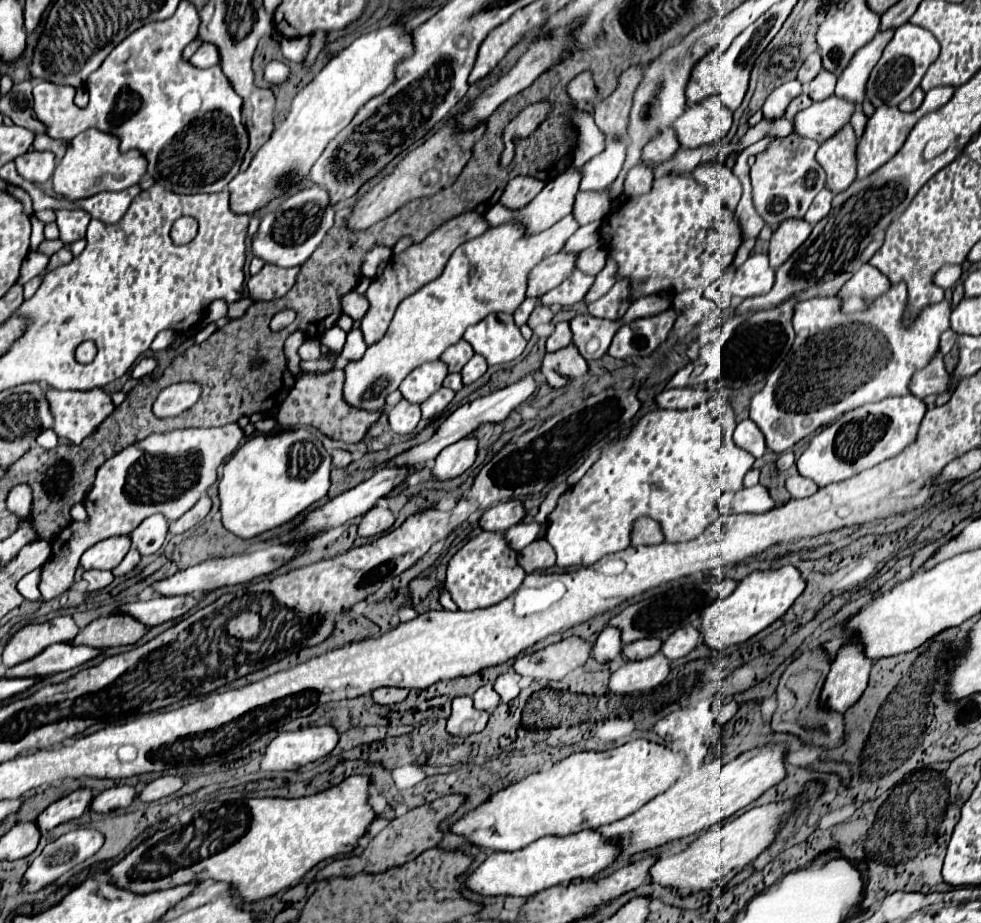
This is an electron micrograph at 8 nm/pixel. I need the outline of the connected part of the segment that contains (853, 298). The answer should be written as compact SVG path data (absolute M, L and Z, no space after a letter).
M862 264L862 268L842 286L838 298L842 300L844 312L856 312L868 308L866 300L872 300L890 290L890 280L870 264Z

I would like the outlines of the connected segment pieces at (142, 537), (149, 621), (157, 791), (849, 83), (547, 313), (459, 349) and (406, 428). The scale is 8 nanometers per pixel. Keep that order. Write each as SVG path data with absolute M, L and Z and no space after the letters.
M152 514L150 518L146 518L132 534L132 546L140 552L140 556L148 556L148 554L156 554L166 538L168 532L168 522L162 514Z
M186 594L186 596L158 596L148 602L132 602L120 608L124 614L132 614L136 620L140 620L144 626L158 626L168 620L176 620L184 616L188 610L192 610L198 604L198 596Z
M162 776L150 784L146 784L142 790L140 790L140 796L138 800L142 802L154 802L154 800L160 800L160 798L166 798L174 792L178 792L182 786L184 786L184 778L182 776Z
M894 30L878 32L864 48L858 50L858 54L852 58L848 68L838 76L836 84L836 96L846 98L850 102L860 104L866 96L866 82L870 76L870 70L876 66L876 62L882 56L882 50L892 40Z
M536 306L528 318L528 326L534 330L538 324L548 324L552 320L554 312L548 306Z
M460 340L458 344L450 346L450 350L446 350L440 360L448 366L448 372L460 372L464 368L464 364L474 356L472 346L466 340Z
M402 400L390 410L388 422L390 422L390 428L392 428L394 434L406 436L420 422L420 406L418 404L410 404L408 400Z

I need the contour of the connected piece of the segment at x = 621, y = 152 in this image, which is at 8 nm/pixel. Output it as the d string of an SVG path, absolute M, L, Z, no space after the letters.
M610 140L606 150L594 156L586 166L582 166L584 176L580 190L584 192L608 192L612 182L618 178L626 156L626 144L622 140Z

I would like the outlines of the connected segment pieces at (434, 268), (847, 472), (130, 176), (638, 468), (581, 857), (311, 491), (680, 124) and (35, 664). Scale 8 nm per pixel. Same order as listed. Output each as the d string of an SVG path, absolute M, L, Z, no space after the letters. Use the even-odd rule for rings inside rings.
M462 214L462 216L454 218L454 220L438 226L430 236L426 236L424 242L412 244L404 252L394 254L390 258L386 270L378 278L374 278L372 284L370 284L370 288L368 288L370 310L368 310L368 314L360 322L360 330L362 330L362 336L364 336L366 346L376 344L386 334L388 324L390 324L390 320L394 316L394 310L398 308L398 304L404 298L408 298L410 294L414 294L416 290L420 290L424 284L428 284L434 278L438 278L442 274L448 258L452 256L452 252L460 244L464 244L464 242L468 242L468 240L484 234L486 230L488 230L488 224L484 222L484 218L480 214ZM470 222L476 222L476 228L460 228L460 226L470 226Z
M912 394L886 398L876 404L866 404L856 410L846 412L826 428L822 428L808 444L804 454L798 458L798 472L804 478L814 480L818 486L828 486L842 482L868 470L898 452L916 440L918 426L926 414L926 406Z
M94 128L78 134L68 142L68 150L52 176L52 190L70 202L90 198L104 190L126 190L142 180L146 172L146 158L138 150L120 152L118 138Z
M708 400L690 410L652 410L644 414L624 438L604 444L594 466L566 490L556 510L548 516L546 540L556 552L556 566L592 566L602 556L628 548L632 526L640 516L660 522L666 542L684 542L700 536L706 526L720 516L716 510L720 494L726 490L740 490L744 474L754 464L754 458L734 444L734 428L732 406L728 402ZM718 422L722 422L722 426L710 430L710 424Z
M582 830L568 836L544 836L534 844L516 852L494 852L490 854L464 882L464 888L480 896L520 896L528 898L544 888L570 882L574 878L592 878L618 856L618 846L606 842L594 830Z
M294 428L276 434L256 434L250 436L224 464L222 480L218 482L218 498L220 498L220 514L222 524L228 532L236 534L238 538L254 538L262 532L278 528L300 512L304 512L310 504L318 502L328 494L330 488L330 464L332 458L322 446L318 432L312 428Z
M710 96L700 104L692 104L674 122L678 140L682 148L700 148L722 140L732 126L732 112L718 100Z
M54 644L48 646L42 654L26 660L6 672L8 678L24 678L24 676L50 676L56 672L72 670L76 666L86 664L88 660L102 654L102 650L92 646L74 646L74 644Z

